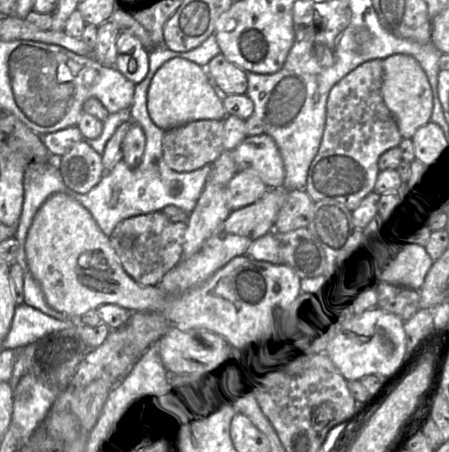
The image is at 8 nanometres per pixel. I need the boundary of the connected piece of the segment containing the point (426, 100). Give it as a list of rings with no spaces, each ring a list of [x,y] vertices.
[[[394,54],[383,60],[382,96],[403,139],[412,139],[419,128],[431,122],[433,111],[431,86],[426,73],[413,56]]]

